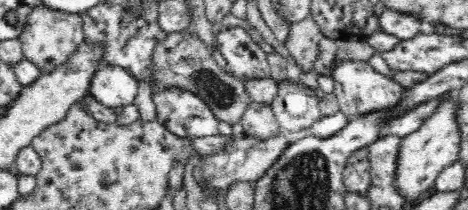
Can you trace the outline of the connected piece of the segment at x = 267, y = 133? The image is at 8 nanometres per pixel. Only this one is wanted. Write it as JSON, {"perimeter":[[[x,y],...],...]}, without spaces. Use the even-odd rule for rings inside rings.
{"perimeter":[[[254,101],[247,106],[240,122],[246,133],[252,133],[260,139],[266,139],[278,134],[279,122],[272,110],[272,104],[266,101]]]}

